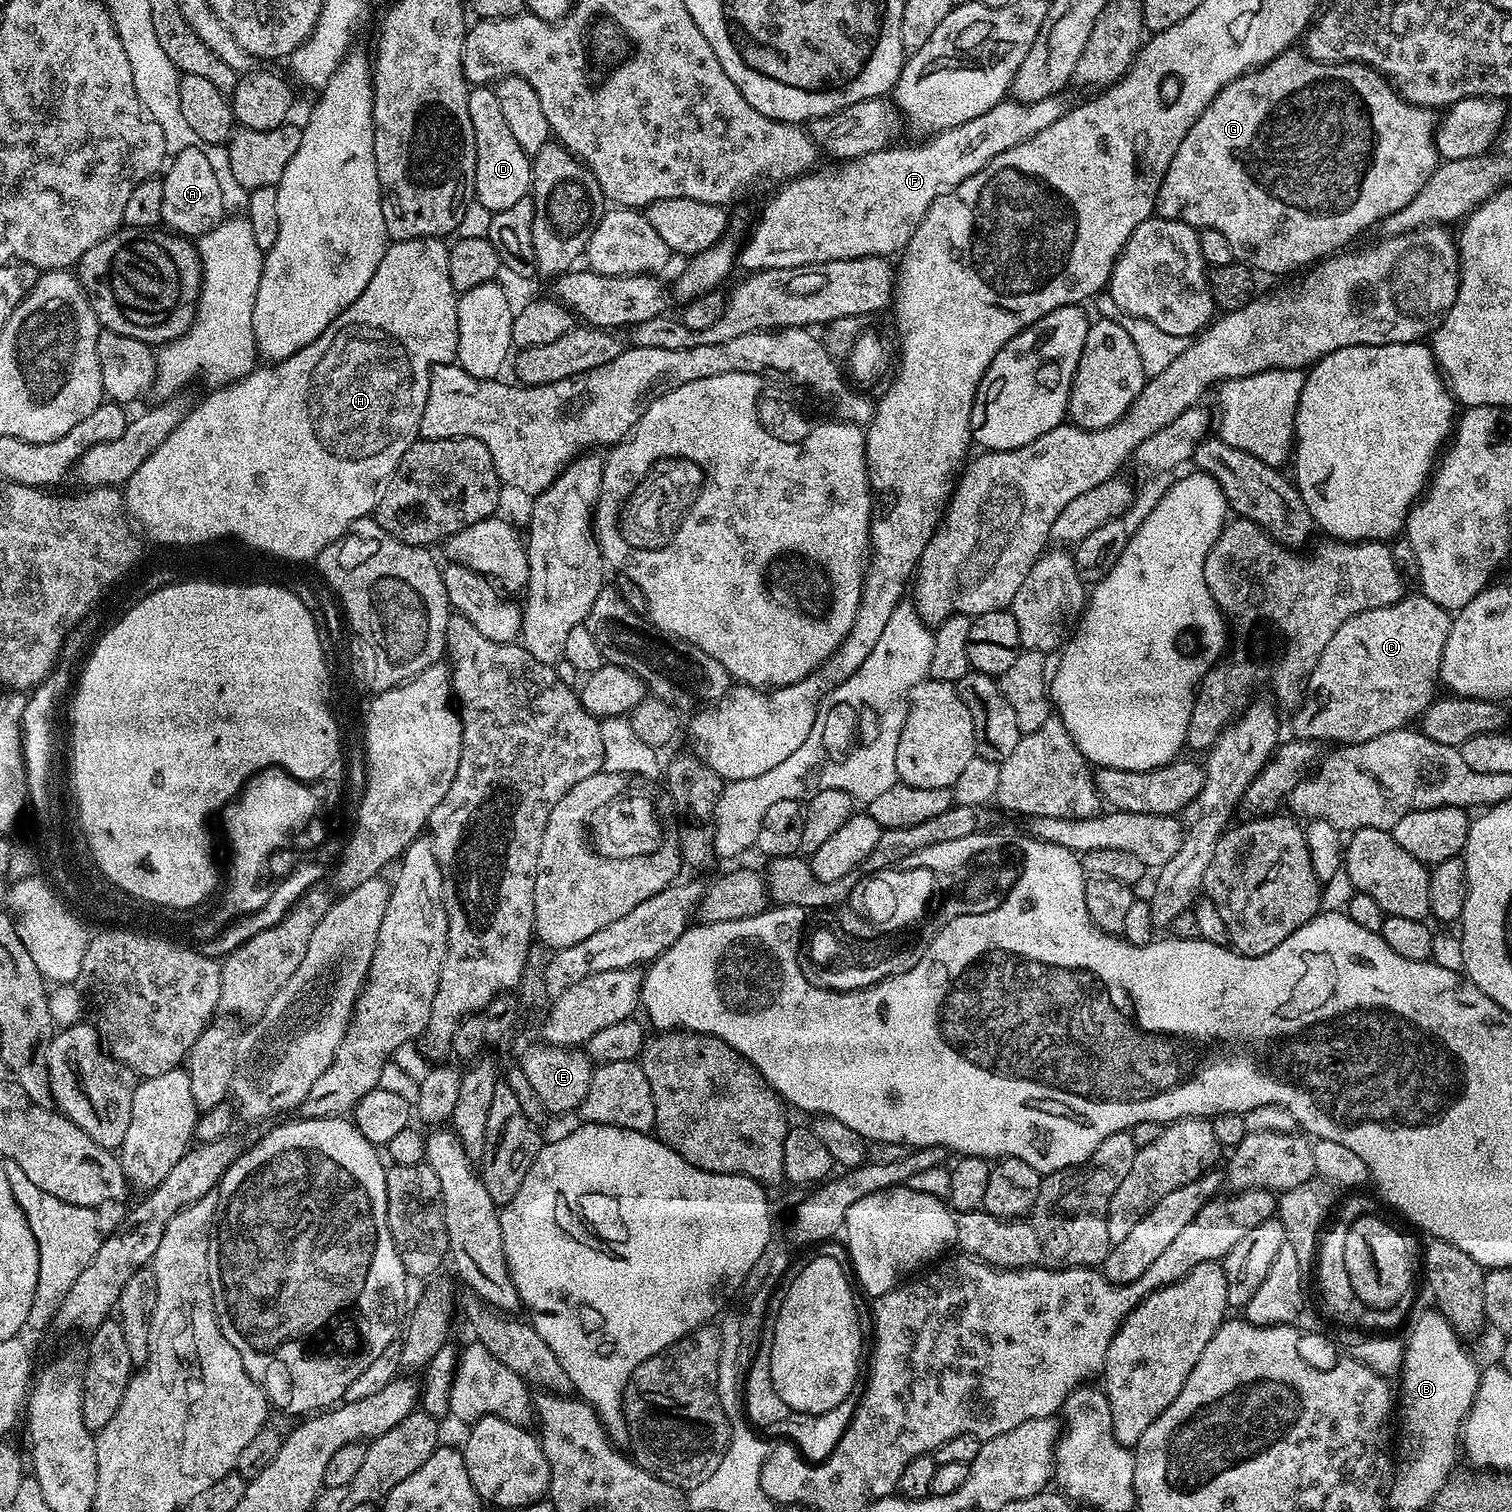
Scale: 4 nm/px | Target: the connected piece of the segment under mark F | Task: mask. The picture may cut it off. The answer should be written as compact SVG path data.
M1050 96L1038 102L1021 104L1005 98L998 106L994 106L994 110L986 110L986 114L970 118L970 122L962 122L962 126L937 132L931 138L925 139L928 140L925 144L916 144L913 148L889 146L874 154L841 163L836 166L840 168L832 168L829 172L813 170L806 176L787 181L781 187L784 189L765 206L756 229L739 249L739 267L744 267L748 272L761 272L867 256L888 258L891 257L891 252L903 252L922 218L926 218L926 210L930 210L930 206L939 196L950 194L959 184L966 182L966 178L978 174L978 170L998 158L1002 150L1010 150L1010 146L1018 146L1038 134L1038 130L1046 130L1046 126L1058 122L1058 118L1066 111L1066 104L1062 101L1060 96Z

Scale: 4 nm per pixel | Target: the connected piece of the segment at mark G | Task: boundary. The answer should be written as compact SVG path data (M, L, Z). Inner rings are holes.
M1287 50L1278 54L1262 67L1245 72L1234 82L1230 82L1202 110L1202 114L1190 126L1186 138L1178 142L1178 150L1174 150L1174 158L1170 158L1170 166L1164 171L1162 186L1156 195L1155 215L1163 220L1181 220L1189 228L1213 228L1218 230L1230 242L1233 257L1239 263L1247 264L1257 273L1269 272L1272 276L1280 276L1283 272L1292 272L1303 264L1315 265L1335 253L1348 243L1359 232L1379 225L1390 214L1402 210L1422 186L1434 174L1438 157L1436 155L1436 125L1438 116L1431 108L1423 108L1403 100L1400 93L1392 87L1387 78L1359 62L1337 62L1324 64L1321 60L1312 60L1303 51Z

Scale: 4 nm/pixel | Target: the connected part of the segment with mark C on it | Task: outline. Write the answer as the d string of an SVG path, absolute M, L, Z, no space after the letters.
M1406 594L1398 602L1394 602L1390 606L1382 606L1374 610L1366 610L1360 612L1356 616L1352 616L1346 622L1342 622L1342 626L1338 626L1338 630L1334 634L1334 638L1330 638L1330 642L1326 642L1326 648L1322 650L1316 663L1311 665L1310 671L1306 677L1306 688L1312 693L1303 697L1302 703L1291 713L1292 716L1292 733L1293 737L1306 740L1309 742L1321 742L1320 740L1333 740L1336 746L1345 746L1348 744L1361 744L1370 738L1378 738L1378 734L1386 734L1393 732L1399 728L1411 725L1413 721L1424 715L1424 711L1428 709L1429 704L1437 699L1438 681L1440 678L1440 652L1444 649L1446 638L1450 634L1450 626L1452 625L1452 616L1442 607L1438 606L1438 602L1430 602L1430 598L1426 598L1423 594Z

